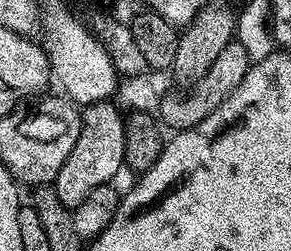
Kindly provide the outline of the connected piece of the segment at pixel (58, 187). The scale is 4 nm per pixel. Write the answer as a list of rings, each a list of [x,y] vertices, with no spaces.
[[[110,100],[97,102],[95,105],[86,106],[83,113],[83,130],[77,139],[77,143],[67,162],[63,164],[58,176],[55,177],[53,188],[56,195],[61,199],[61,203],[65,203],[65,207],[69,207],[74,211],[80,203],[82,203],[97,187],[102,185],[110,185],[116,179],[119,168],[124,168],[125,158],[127,155],[127,123],[124,114],[119,114],[117,106],[113,105]]]

